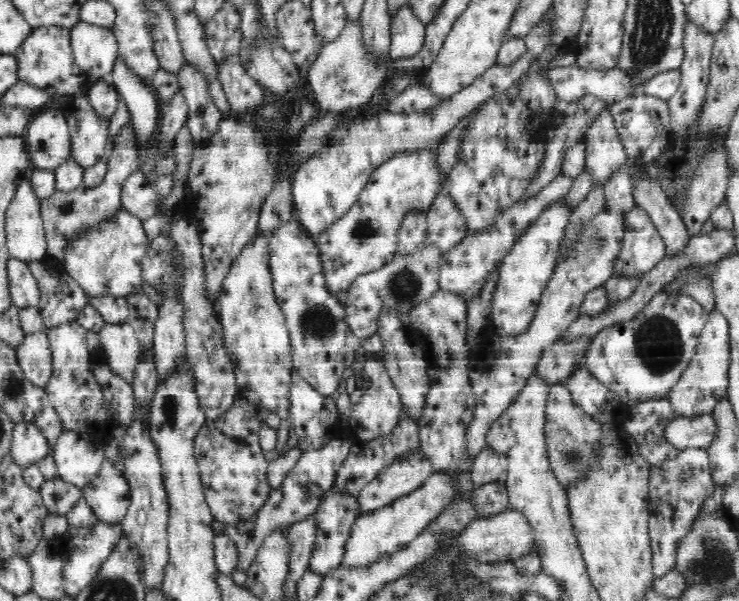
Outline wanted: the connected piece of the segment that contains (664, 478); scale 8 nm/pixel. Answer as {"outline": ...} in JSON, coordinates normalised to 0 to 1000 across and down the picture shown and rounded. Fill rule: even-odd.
{"outline":[[[926,745],[917,759],[899,769],[893,779],[878,779],[878,892],[882,913],[882,943],[886,965],[913,947],[919,900],[936,880],[949,844],[966,820],[968,805],[961,782],[955,745]]]}

